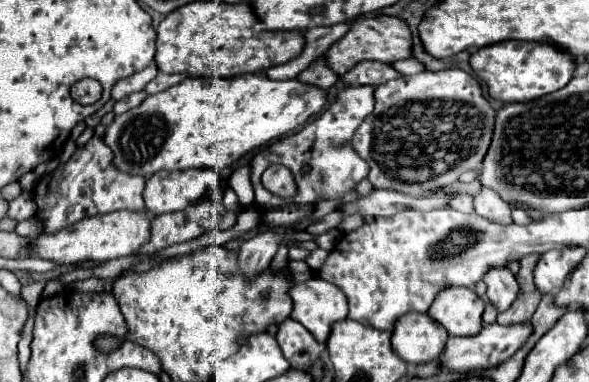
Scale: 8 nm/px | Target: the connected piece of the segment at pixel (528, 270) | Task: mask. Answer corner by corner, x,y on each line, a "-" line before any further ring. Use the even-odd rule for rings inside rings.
525,255
521,259
521,271
517,275
521,293
515,299
515,303
511,305
511,309
497,315
497,323
503,323
503,325
527,323
531,319
531,315
535,313
539,299
541,299
541,293
533,285
533,267
535,267
537,259
539,259
539,255

